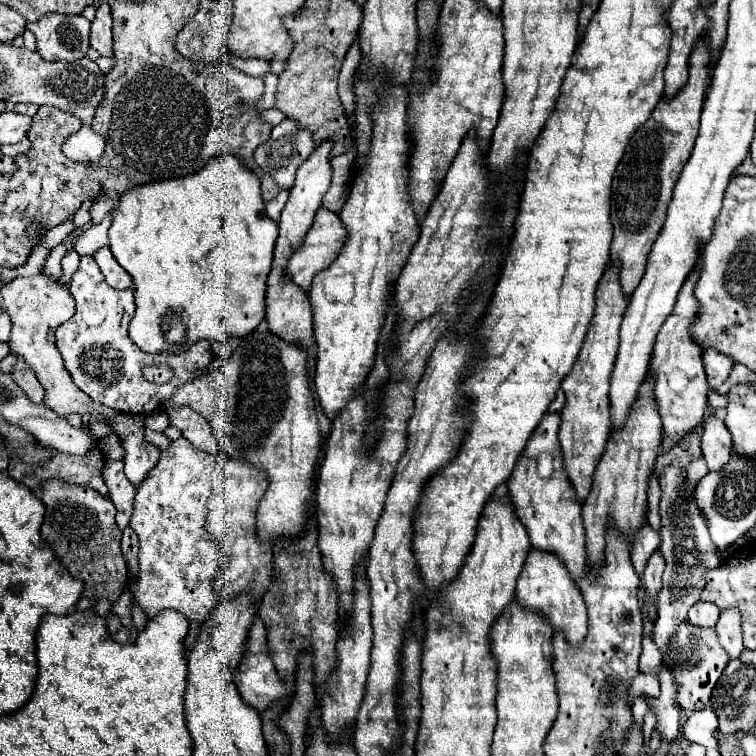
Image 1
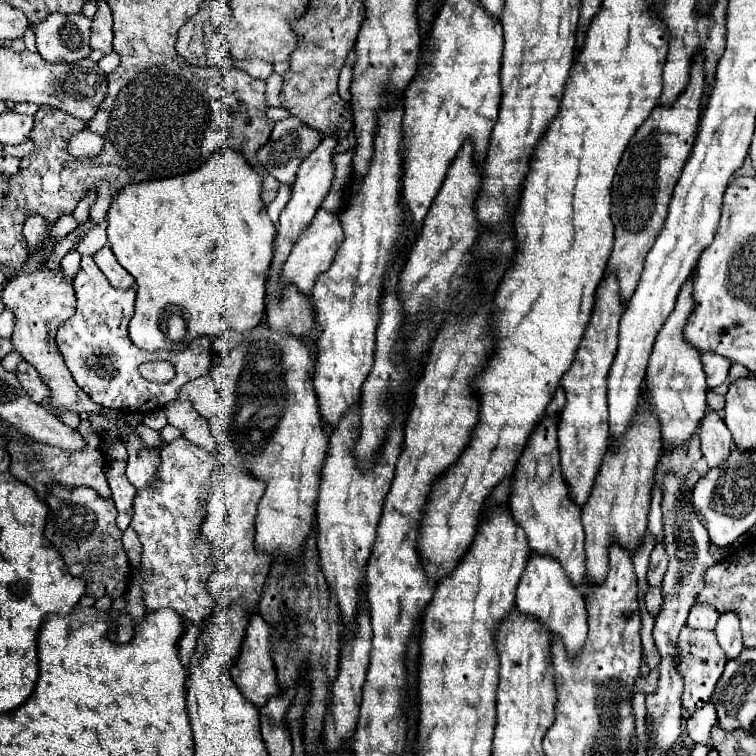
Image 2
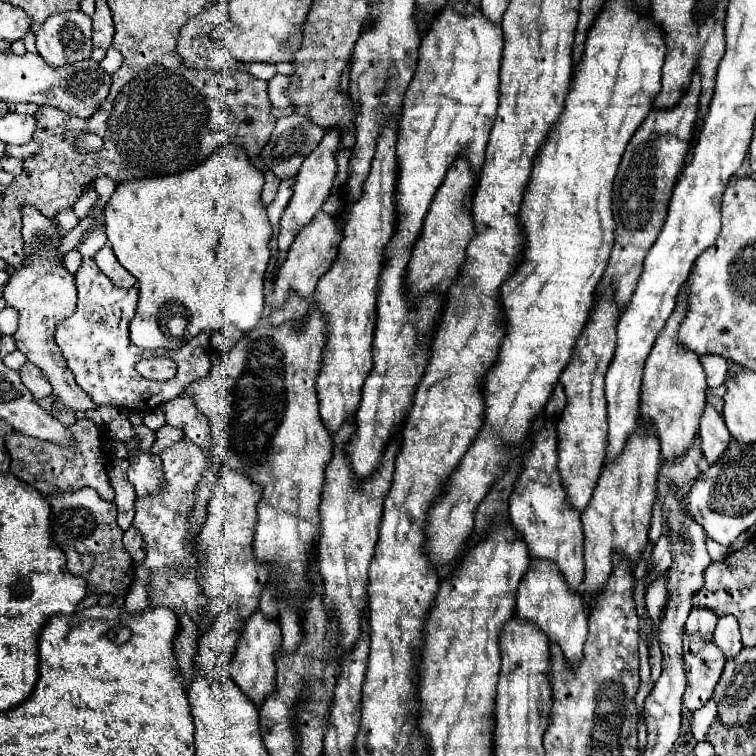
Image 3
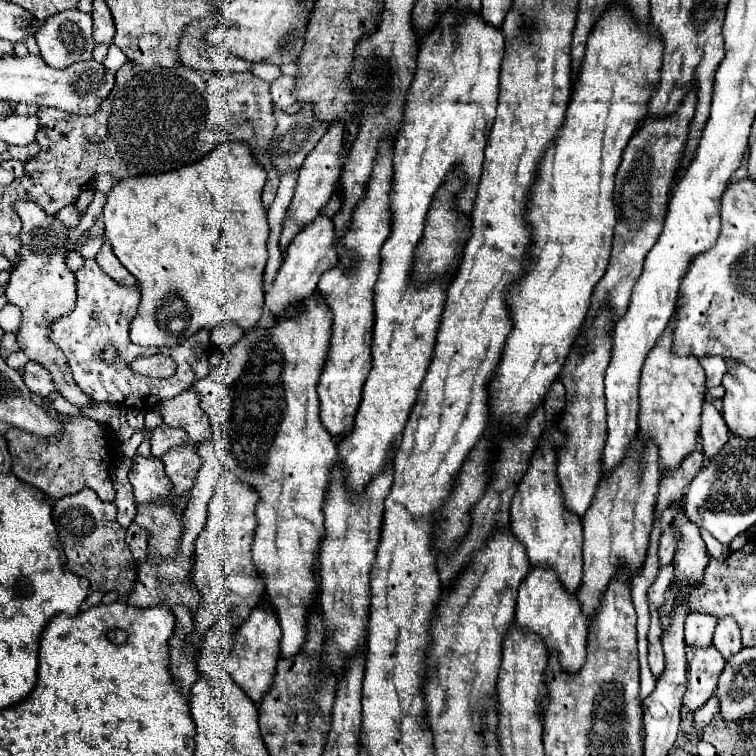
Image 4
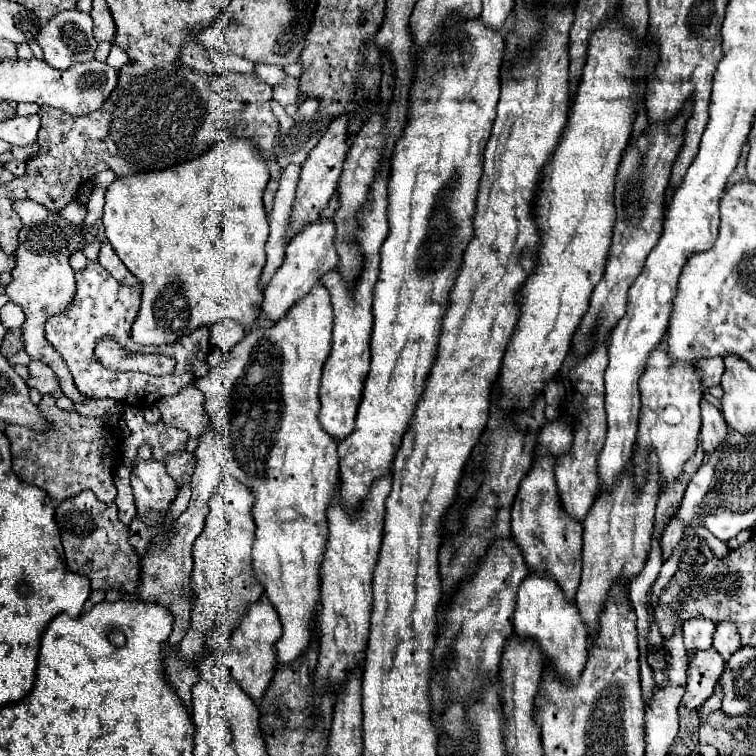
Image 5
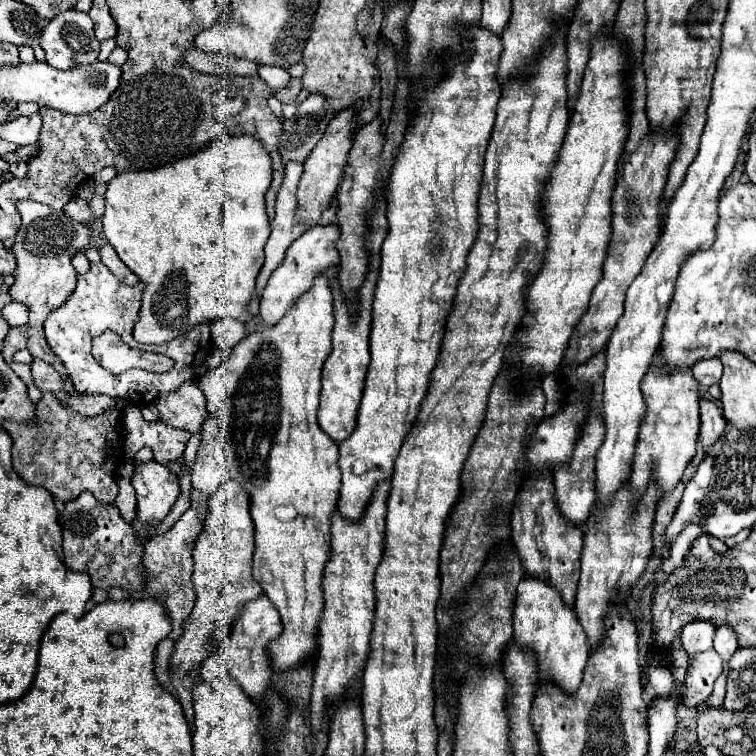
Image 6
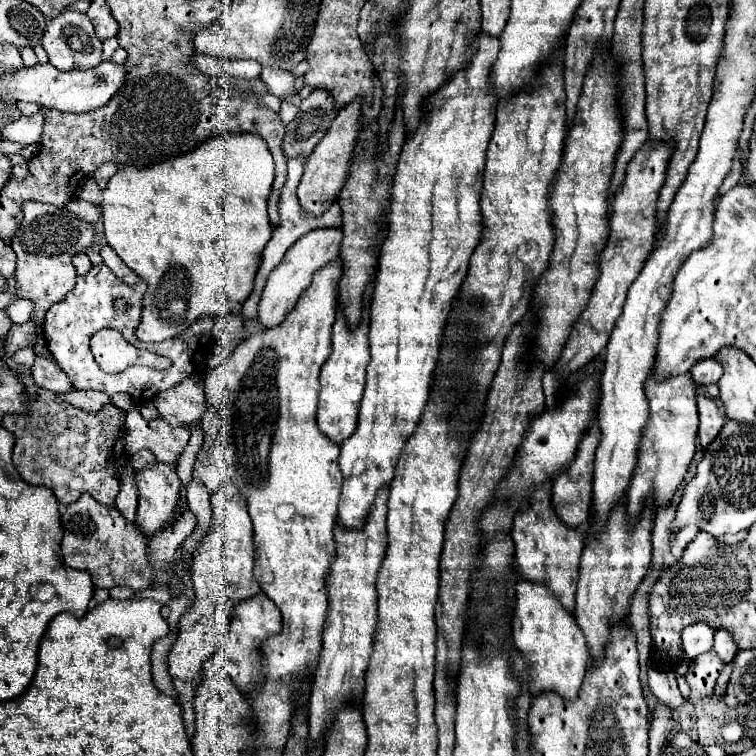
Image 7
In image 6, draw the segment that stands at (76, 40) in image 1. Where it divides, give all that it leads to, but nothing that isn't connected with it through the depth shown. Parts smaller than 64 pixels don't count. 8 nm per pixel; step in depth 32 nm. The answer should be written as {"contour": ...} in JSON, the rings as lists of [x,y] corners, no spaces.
{"contour":[[[78,10],[60,12],[56,18],[52,18],[40,34],[40,46],[46,52],[46,62],[58,70],[68,70],[76,64],[96,62],[96,56],[100,50],[100,42],[94,36],[90,16],[84,12],[78,12]]]}

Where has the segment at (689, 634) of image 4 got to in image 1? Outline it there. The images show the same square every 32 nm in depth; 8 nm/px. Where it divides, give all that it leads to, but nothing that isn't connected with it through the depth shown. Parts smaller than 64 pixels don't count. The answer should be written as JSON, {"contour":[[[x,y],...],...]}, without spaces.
{"contour":[[[696,602],[690,612],[688,612],[688,622],[694,624],[694,626],[710,626],[714,628],[716,622],[718,622],[718,616],[720,616],[720,608],[712,602]]]}

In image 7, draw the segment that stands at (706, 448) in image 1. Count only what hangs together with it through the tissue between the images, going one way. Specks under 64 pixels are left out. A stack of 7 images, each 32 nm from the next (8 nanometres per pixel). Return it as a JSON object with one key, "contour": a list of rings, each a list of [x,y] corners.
{"contour":[[[698,396],[698,412],[700,412],[700,428],[698,428],[698,440],[704,448],[720,434],[722,426],[726,424],[726,418],[718,412],[718,406],[712,398]]]}

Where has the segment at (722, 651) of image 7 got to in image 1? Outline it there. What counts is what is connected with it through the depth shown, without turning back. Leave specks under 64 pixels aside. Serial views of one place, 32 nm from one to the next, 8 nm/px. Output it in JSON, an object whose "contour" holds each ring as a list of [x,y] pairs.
{"contour":[[[726,608],[720,614],[720,620],[716,624],[716,632],[720,636],[720,644],[730,654],[730,658],[736,658],[742,650],[742,630],[740,630],[740,610],[738,608]]]}

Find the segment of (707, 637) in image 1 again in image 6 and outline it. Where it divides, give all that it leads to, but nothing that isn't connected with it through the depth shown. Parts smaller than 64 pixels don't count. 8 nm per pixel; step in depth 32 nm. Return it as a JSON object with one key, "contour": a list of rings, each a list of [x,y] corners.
{"contour":[[[714,648],[694,654],[690,658],[686,674],[686,694],[682,696],[682,704],[700,706],[702,702],[706,702],[722,670],[724,670],[724,660]]]}

